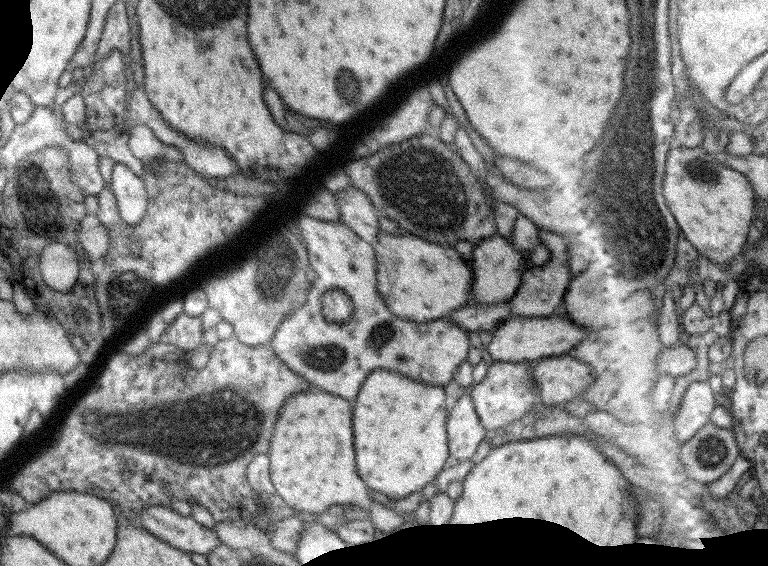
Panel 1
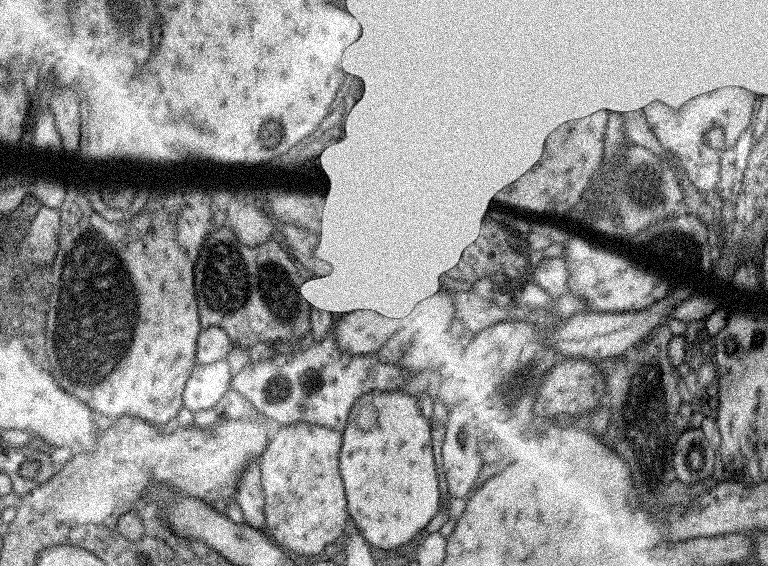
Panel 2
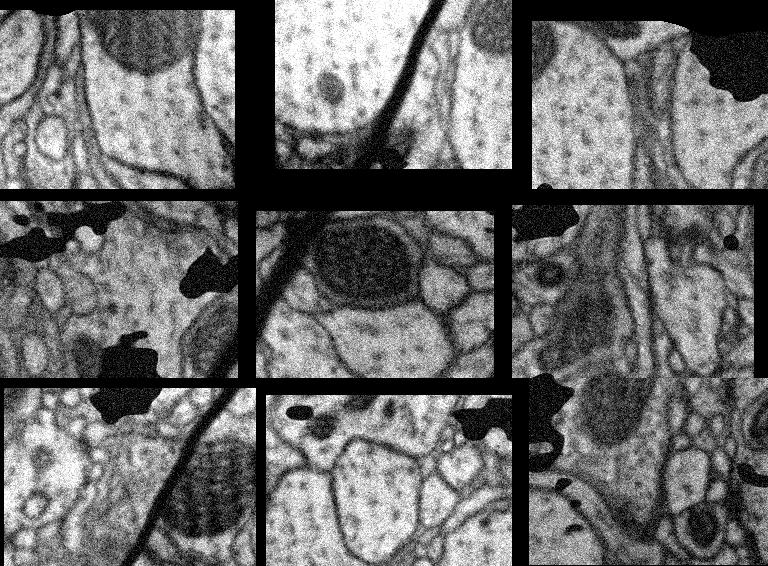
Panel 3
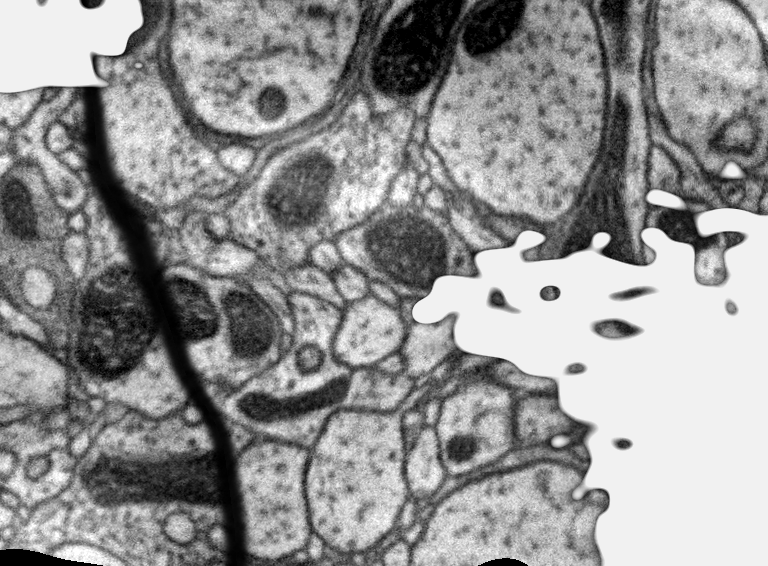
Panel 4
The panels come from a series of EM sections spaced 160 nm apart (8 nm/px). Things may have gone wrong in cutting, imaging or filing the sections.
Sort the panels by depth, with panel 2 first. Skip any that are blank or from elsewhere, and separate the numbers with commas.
2, 4, 1, 3

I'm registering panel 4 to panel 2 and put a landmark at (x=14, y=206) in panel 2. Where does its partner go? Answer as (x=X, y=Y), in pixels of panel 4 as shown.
(x=26, y=240)

